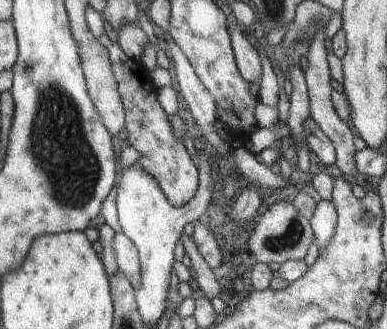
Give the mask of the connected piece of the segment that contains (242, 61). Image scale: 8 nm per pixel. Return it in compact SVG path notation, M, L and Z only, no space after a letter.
M228 24L231 45L239 73L244 77L246 82L252 84L255 80L261 83L262 74L262 56L250 45L246 34L242 32L241 26Z

